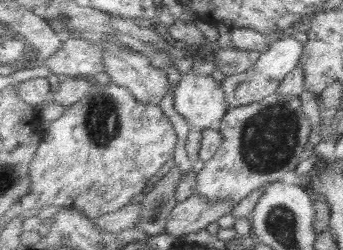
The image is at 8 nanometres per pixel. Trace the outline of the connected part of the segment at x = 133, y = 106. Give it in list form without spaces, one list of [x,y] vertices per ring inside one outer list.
[[[94,81],[92,90],[81,101],[74,103],[73,105],[66,106],[63,114],[57,117],[55,121],[49,125],[48,131],[44,132],[43,137],[45,141],[41,141],[40,149],[37,151],[37,157],[33,159],[32,165],[32,192],[28,196],[21,199],[18,209],[40,208],[42,206],[60,206],[62,208],[72,208],[73,210],[83,210],[85,215],[90,219],[97,219],[98,217],[113,213],[133,203],[133,199],[140,193],[147,192],[147,183],[153,175],[157,175],[157,171],[169,161],[173,160],[175,155],[175,147],[177,147],[177,135],[175,135],[175,129],[171,125],[171,121],[165,116],[165,113],[161,110],[161,107],[155,104],[145,104],[140,102],[129,91],[129,88],[121,87],[120,85],[110,84],[99,85]]]

